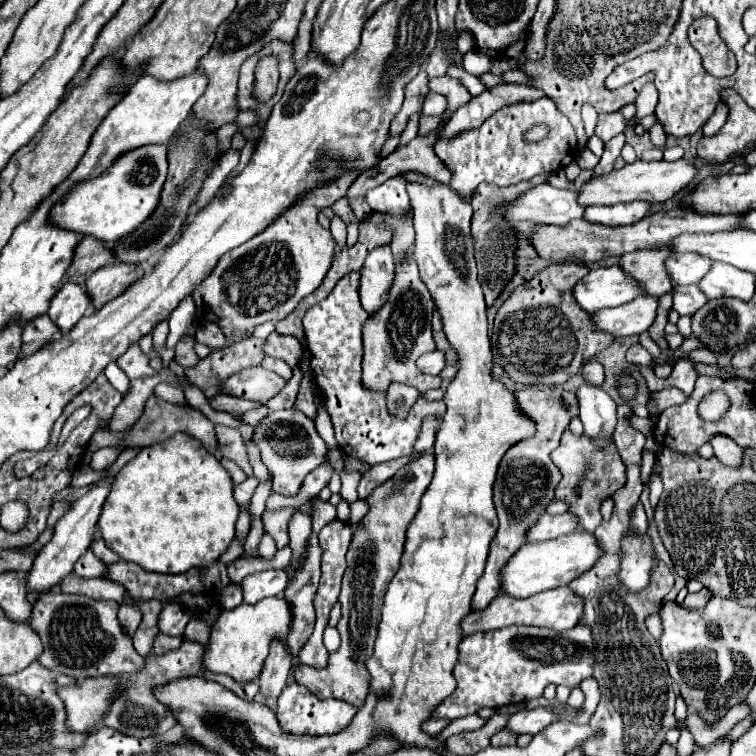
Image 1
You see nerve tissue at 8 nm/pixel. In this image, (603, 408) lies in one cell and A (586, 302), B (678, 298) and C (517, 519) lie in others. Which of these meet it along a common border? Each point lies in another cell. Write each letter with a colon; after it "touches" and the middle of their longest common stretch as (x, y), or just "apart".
A: apart
B: apart
C: touches (577, 404)

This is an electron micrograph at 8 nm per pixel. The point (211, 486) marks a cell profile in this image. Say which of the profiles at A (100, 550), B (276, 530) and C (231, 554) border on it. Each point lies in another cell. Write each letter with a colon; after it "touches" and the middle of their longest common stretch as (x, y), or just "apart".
A: touches (109, 547)
B: apart
C: touches (226, 549)

